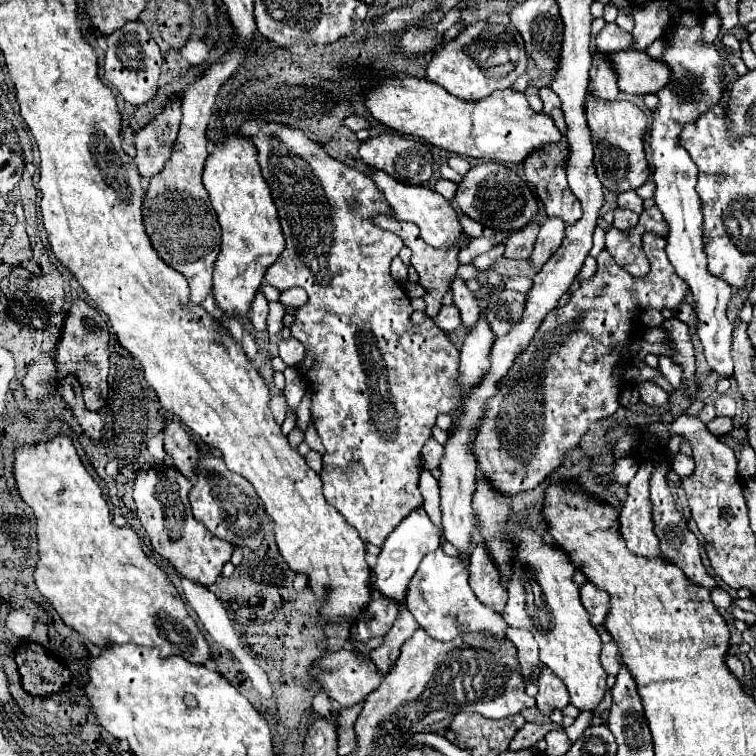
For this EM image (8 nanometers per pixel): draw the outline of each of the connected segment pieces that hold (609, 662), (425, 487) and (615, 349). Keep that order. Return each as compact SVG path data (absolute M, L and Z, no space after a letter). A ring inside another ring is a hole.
M613 641L611 643L603 643L601 653L599 653L599 661L601 661L603 669L609 675L617 675L619 667L621 667L621 661L619 661L619 649L617 649L617 645Z
M423 471L421 473L421 479L419 479L419 489L421 489L421 495L425 499L425 509L431 517L431 521L443 531L442 526L442 513L441 507L439 507L439 485L437 485L437 479L431 475L431 471Z
M645 233L642 247L651 265L645 277L633 277L619 267L607 251L601 251L595 275L581 281L565 307L557 307L547 313L527 351L517 355L507 375L497 383L497 395L485 401L483 423L471 443L471 455L483 479L489 481L499 495L513 497L521 491L535 489L549 477L549 473L565 463L567 453L581 443L583 435L595 421L611 417L619 409L619 393L627 383L623 379L623 367L633 359L629 355L629 343L635 339L643 311L675 309L687 299L689 287L675 275L665 255L665 239L655 233Z

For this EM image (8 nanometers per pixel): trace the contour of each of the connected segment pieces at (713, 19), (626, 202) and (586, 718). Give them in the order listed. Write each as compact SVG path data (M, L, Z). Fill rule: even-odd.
M717 15L705 17L705 23L703 23L703 39L707 43L713 43L717 39L717 35L719 35L719 19L717 19Z
M625 191L617 197L617 205L621 209L631 209L635 213L641 213L643 211L643 199L635 193L635 191Z
M583 711L577 719L575 719L575 723L571 725L571 727L565 727L565 733L569 735L569 739L573 741L573 739L579 739L579 735L591 725L591 719L593 719L593 711Z

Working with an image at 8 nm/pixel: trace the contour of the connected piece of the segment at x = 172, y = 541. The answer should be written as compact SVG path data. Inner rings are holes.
M163 465L163 467L151 467L147 471L137 469L135 471L135 483L133 483L133 499L137 505L137 517L141 525L155 547L155 551L169 559L169 563L187 579L199 581L203 585L213 585L215 579L221 575L223 565L231 559L231 553L235 547L231 547L229 541L219 539L207 531L191 513L189 503L189 491L193 489L193 483L183 477L177 469Z

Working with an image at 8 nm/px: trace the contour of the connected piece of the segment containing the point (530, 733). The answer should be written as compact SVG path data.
M553 722L543 725L525 723L525 725L523 725L523 729L519 729L519 731L517 731L517 735L513 737L513 741L511 741L509 749L511 749L511 751L519 751L519 749L535 747L535 743L537 743L539 739L543 739L543 737L545 737L545 735L547 735L551 730L562 730L563 728L564 727L562 725L555 724Z

